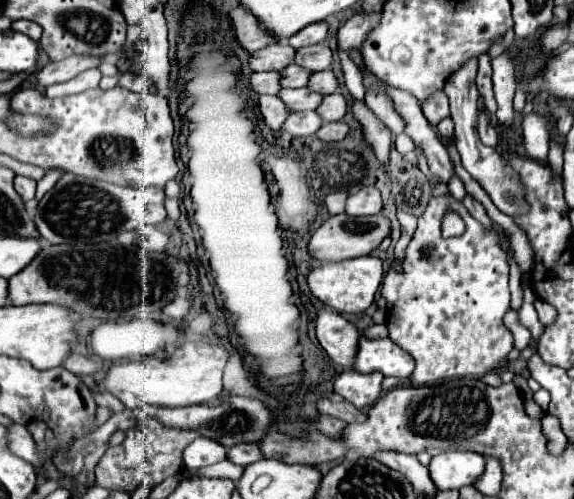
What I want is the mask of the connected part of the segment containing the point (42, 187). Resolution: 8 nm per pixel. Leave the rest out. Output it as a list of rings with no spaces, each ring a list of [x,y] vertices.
[[[52,169],[52,171],[46,171],[44,179],[38,183],[38,191],[36,191],[35,198],[41,200],[44,197],[44,193],[62,177],[62,171],[60,169]]]

